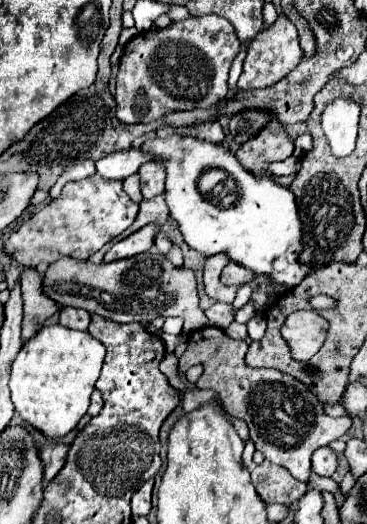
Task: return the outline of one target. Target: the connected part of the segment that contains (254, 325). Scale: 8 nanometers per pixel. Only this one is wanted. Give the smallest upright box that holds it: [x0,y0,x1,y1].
[247,314,267,340]

